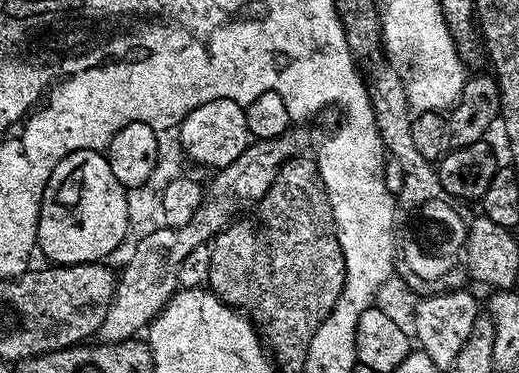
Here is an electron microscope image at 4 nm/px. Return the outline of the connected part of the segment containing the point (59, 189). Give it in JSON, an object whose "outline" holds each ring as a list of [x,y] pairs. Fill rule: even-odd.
{"outline":[[[84,149],[59,159],[51,179],[47,179],[37,220],[36,248],[49,260],[46,262],[91,265],[109,259],[105,257],[120,247],[129,232],[126,192],[104,152]]]}

